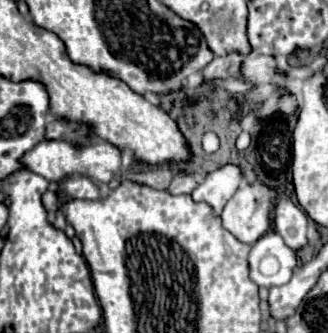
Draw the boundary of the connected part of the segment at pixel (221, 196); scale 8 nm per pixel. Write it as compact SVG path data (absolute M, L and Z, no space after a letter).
M226 163L224 167L208 173L202 183L192 191L192 197L194 201L206 201L208 205L212 205L214 213L222 213L226 201L236 193L242 181L244 169L234 163Z

